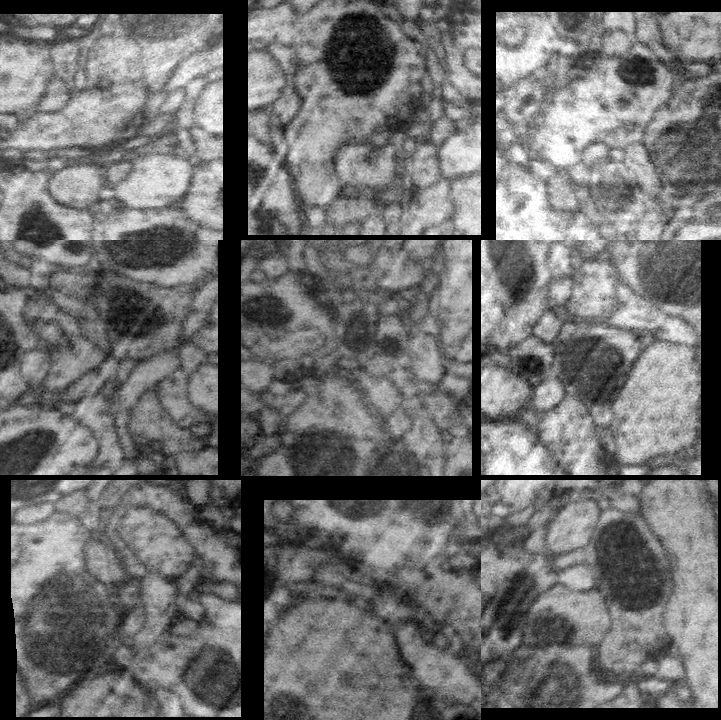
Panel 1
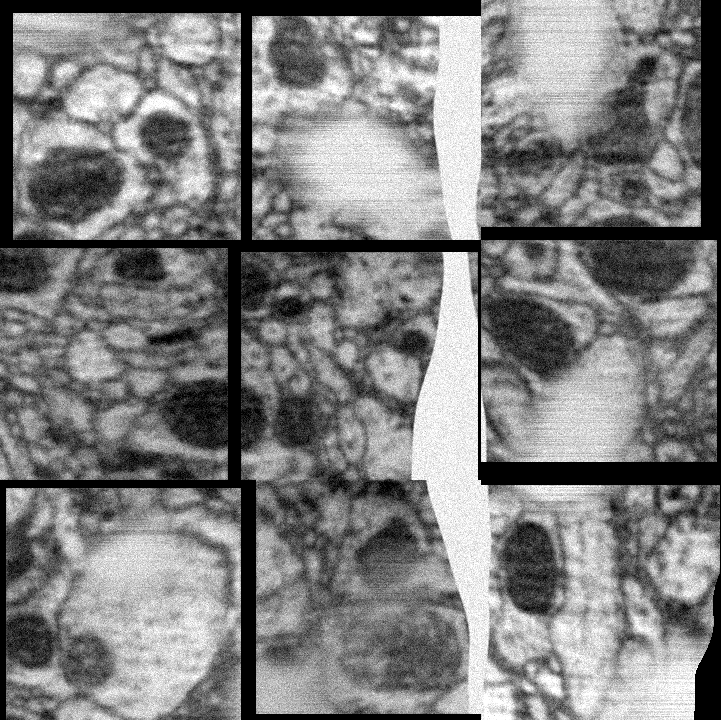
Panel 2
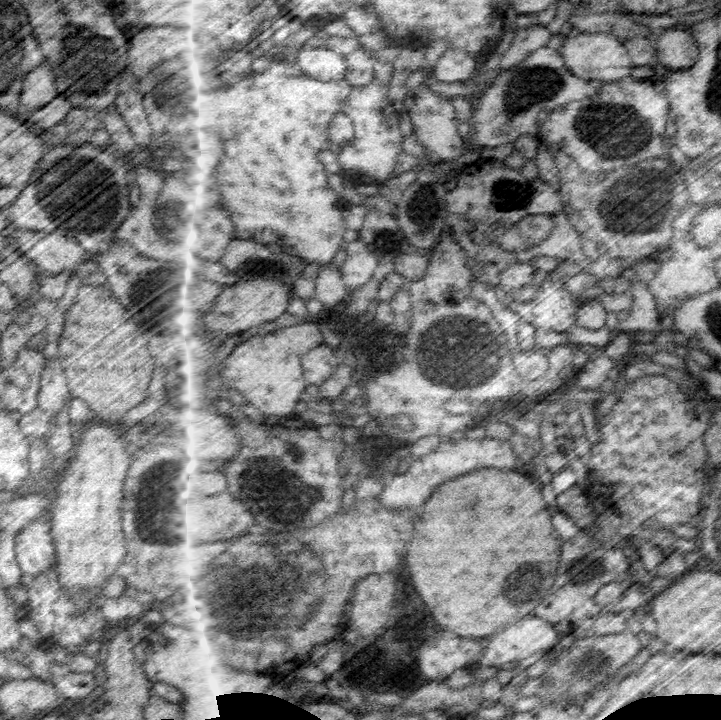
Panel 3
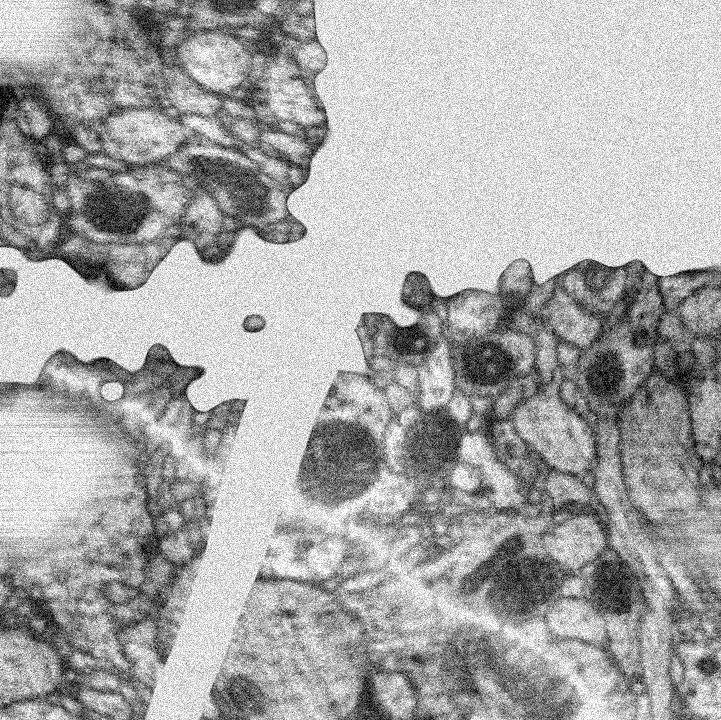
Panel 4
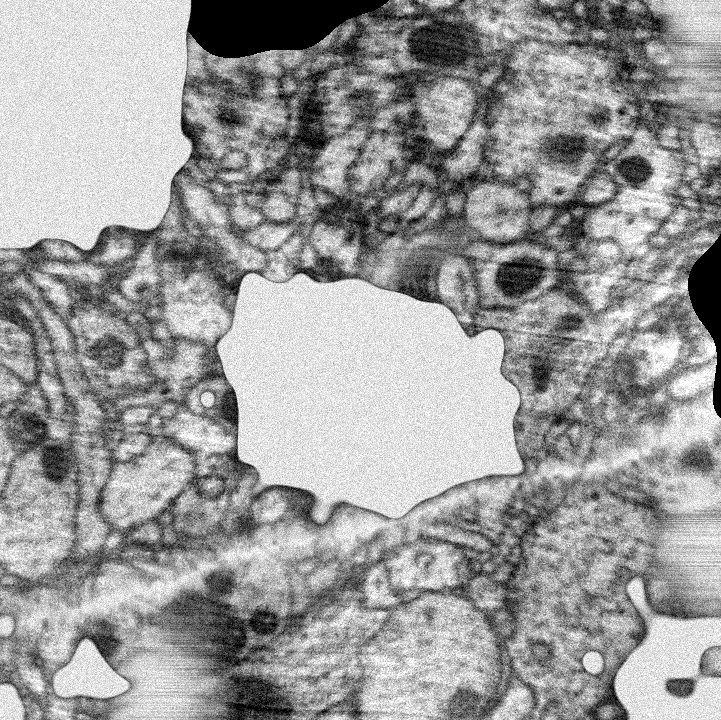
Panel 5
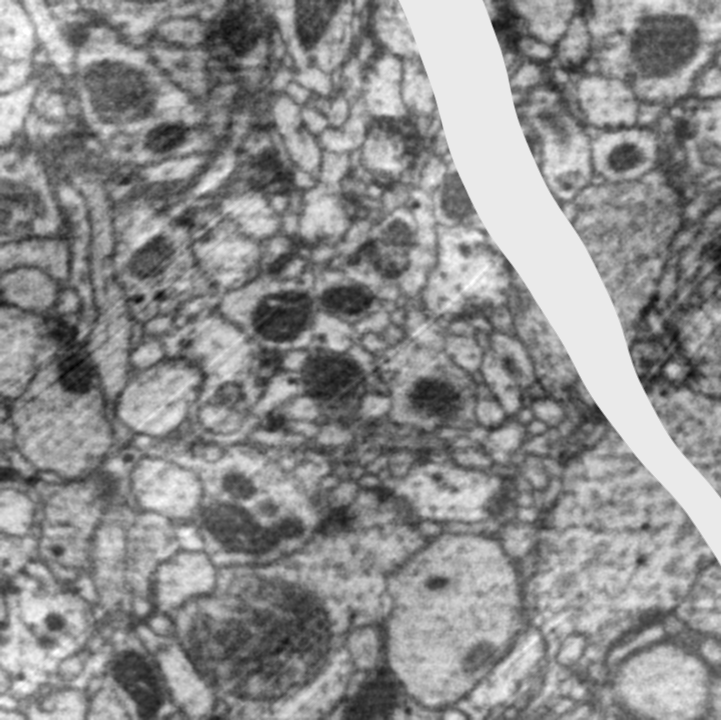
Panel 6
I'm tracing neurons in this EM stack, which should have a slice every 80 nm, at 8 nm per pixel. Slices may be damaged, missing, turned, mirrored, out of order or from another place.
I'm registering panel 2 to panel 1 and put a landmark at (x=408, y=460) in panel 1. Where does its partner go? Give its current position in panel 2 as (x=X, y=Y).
(x=303, y=420)

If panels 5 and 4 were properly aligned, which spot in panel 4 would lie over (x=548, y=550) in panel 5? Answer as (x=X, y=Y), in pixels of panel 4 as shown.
(x=123, y=489)

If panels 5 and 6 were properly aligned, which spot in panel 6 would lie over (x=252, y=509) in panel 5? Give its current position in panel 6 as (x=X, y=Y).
(x=279, y=414)

